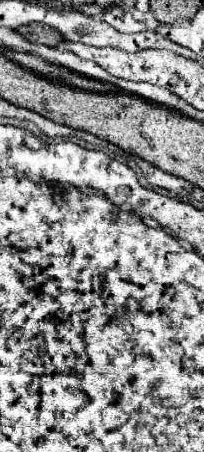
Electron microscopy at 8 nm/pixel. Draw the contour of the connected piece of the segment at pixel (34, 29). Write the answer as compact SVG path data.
M31 23L31 25L19 27L17 33L23 35L31 43L43 43L49 47L55 47L63 39L57 29L51 29L49 25L41 25L41 23Z

